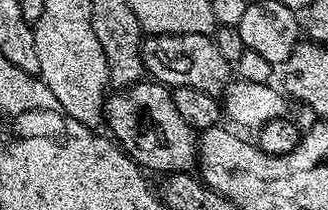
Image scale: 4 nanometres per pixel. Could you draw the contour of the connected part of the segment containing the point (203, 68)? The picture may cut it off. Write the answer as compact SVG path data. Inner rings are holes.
M171 34L170 36L146 35L141 41L141 57L146 73L156 83L170 89L191 86L191 90L203 90L203 94L224 97L231 84L231 63L220 53L213 36L203 34Z

